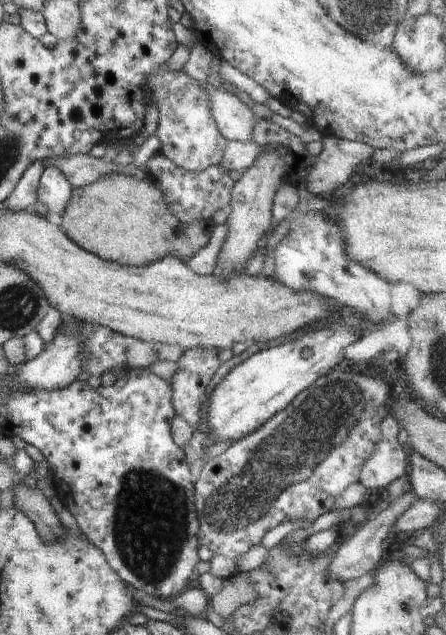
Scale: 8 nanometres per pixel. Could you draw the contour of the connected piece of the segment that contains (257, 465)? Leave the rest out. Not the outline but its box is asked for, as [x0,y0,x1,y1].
[195,369,392,579]

